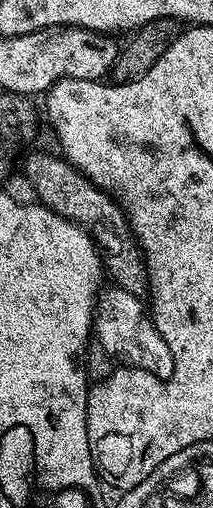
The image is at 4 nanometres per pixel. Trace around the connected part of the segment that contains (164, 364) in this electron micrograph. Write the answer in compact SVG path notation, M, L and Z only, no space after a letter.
M118 286L110 287L100 293L93 315L93 332L98 345L109 352L112 359L147 370L164 380L171 378L173 354L165 338L158 332L154 319L149 317L142 299Z

